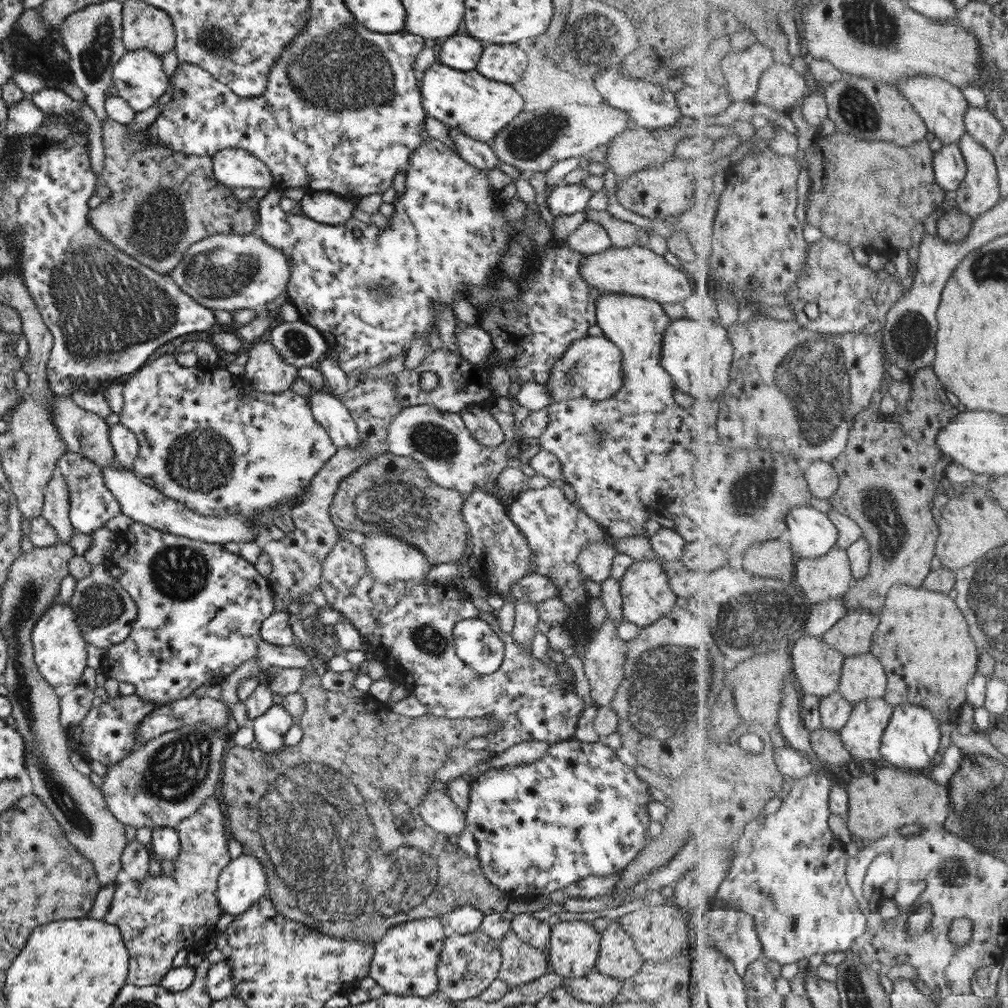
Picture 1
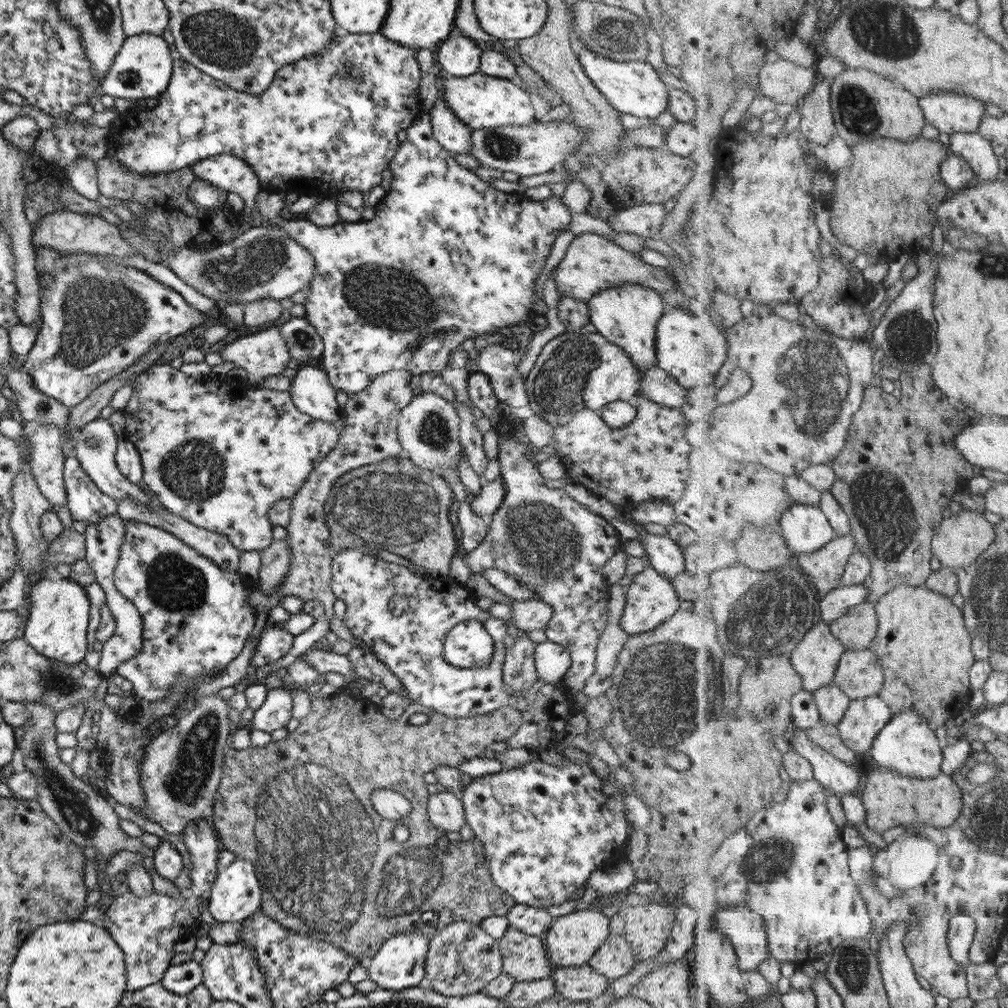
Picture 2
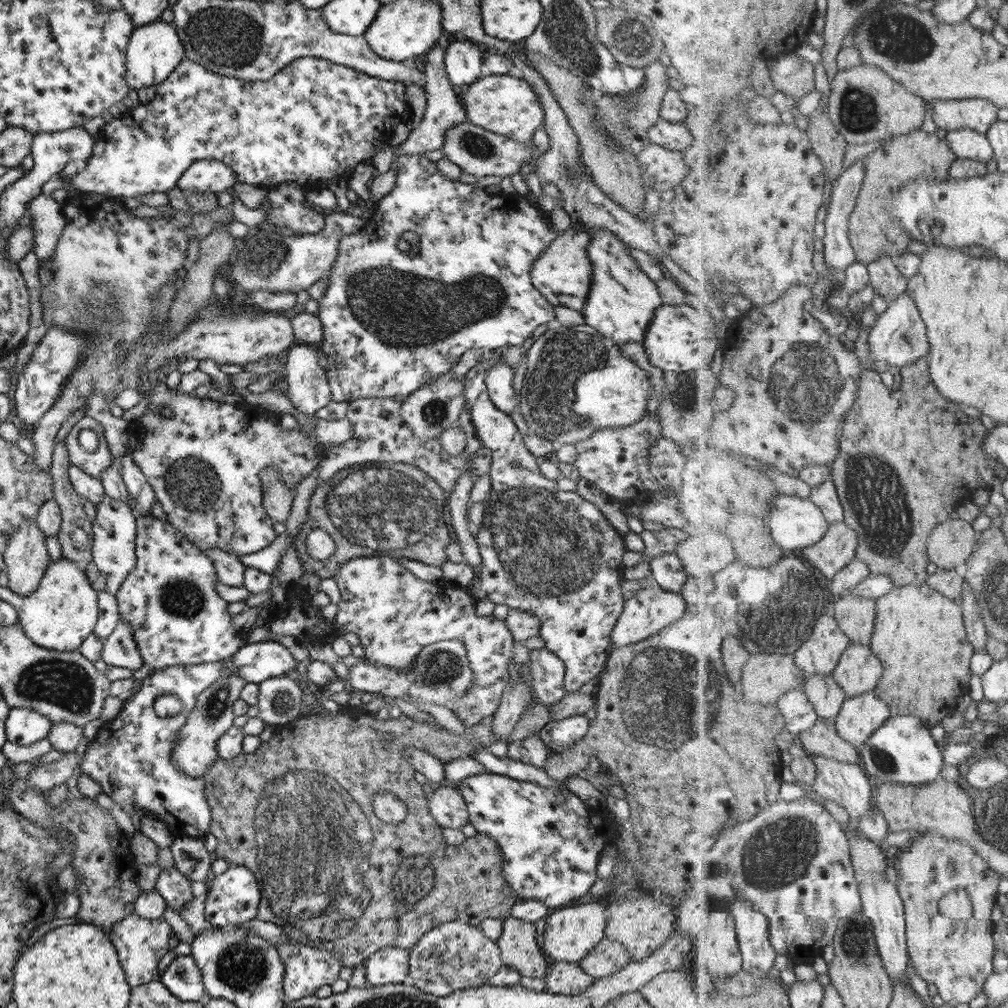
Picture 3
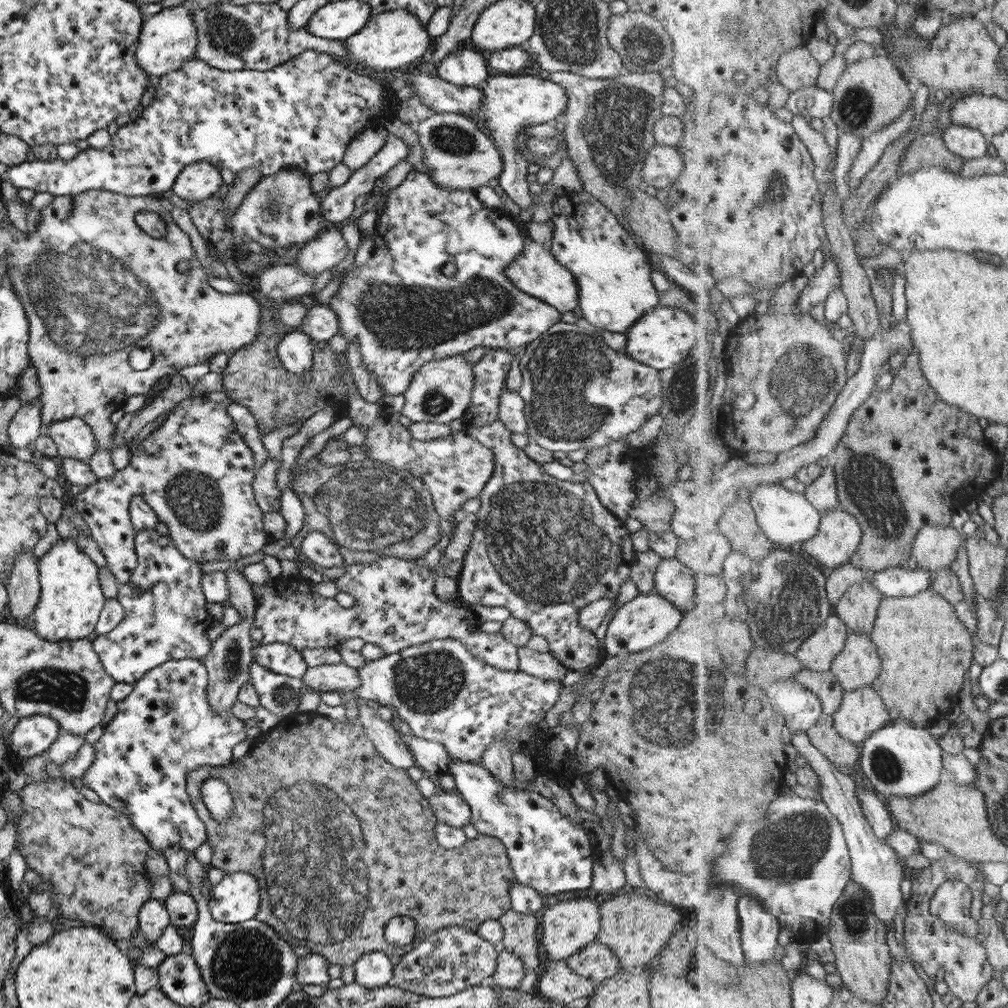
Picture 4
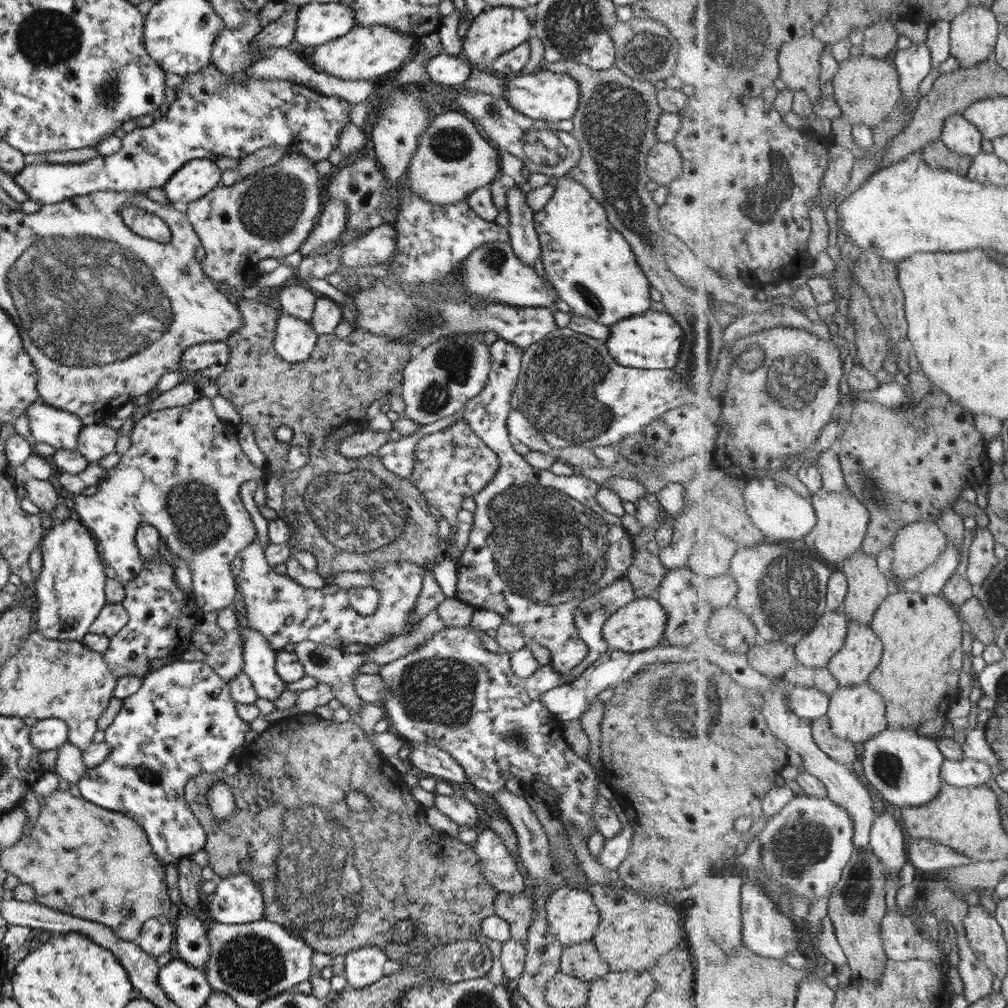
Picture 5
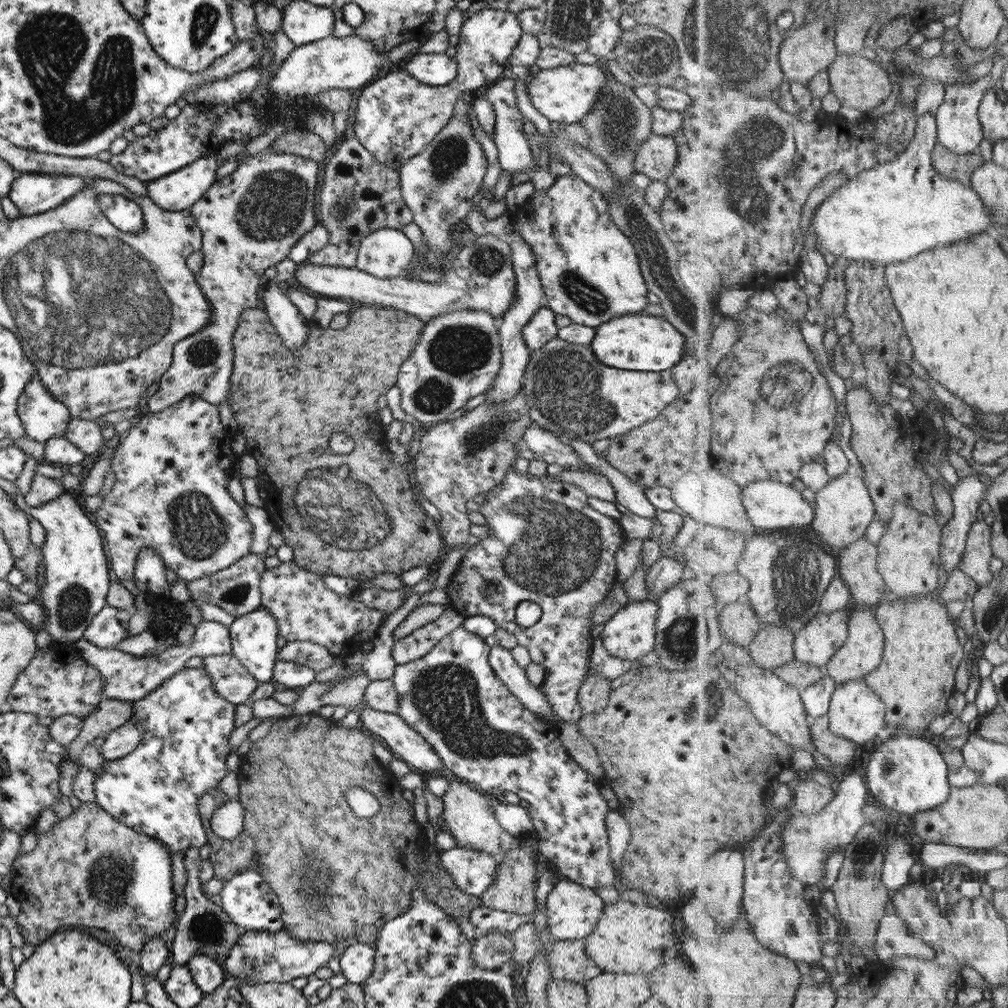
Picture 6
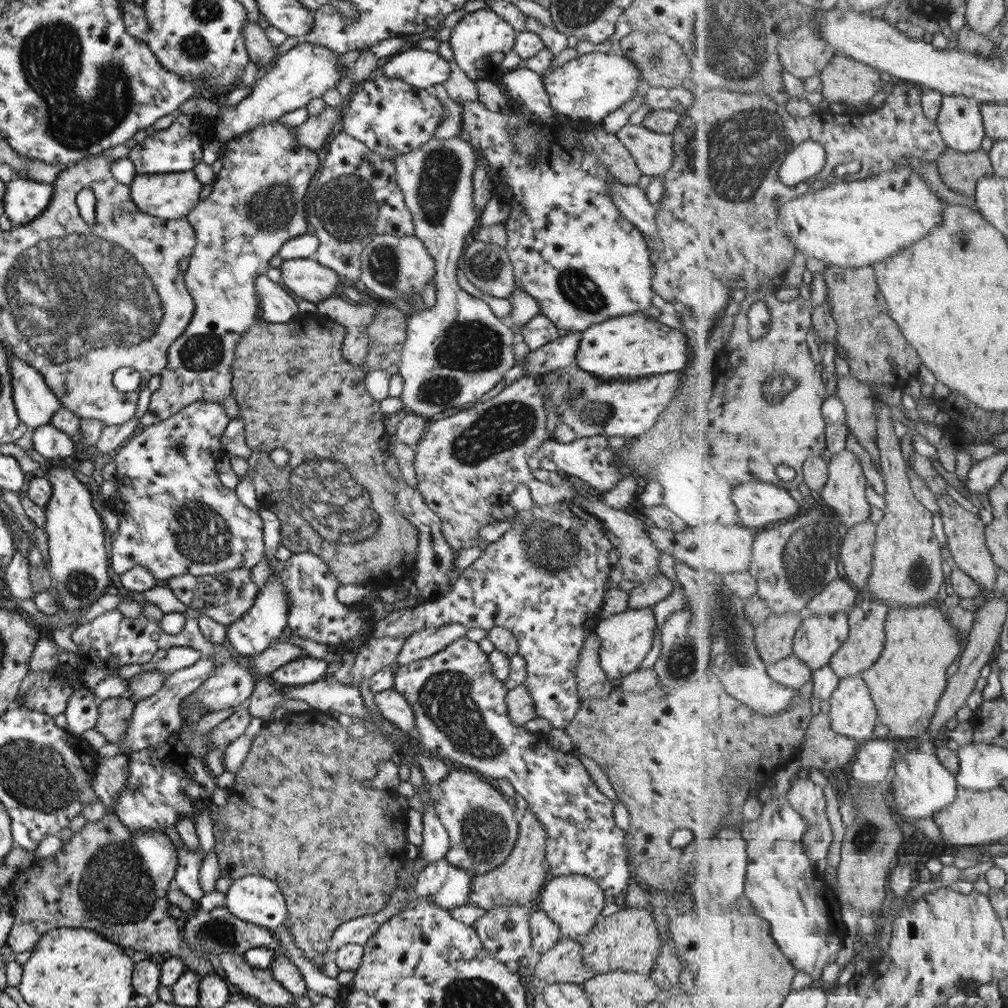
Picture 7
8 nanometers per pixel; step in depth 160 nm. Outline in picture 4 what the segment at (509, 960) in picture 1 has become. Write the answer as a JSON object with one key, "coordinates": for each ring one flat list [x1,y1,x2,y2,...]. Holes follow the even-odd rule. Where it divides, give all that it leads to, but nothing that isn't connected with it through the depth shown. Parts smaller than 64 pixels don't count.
{"coordinates":[[513,909,506,910,497,918,502,928,499,950,507,950,519,958,526,972,533,972,539,965,537,957,537,920]]}

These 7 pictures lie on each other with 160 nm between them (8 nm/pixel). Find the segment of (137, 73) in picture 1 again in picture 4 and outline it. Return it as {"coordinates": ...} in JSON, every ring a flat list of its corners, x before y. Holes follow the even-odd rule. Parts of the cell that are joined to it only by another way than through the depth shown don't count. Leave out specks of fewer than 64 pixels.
{"coordinates":[[184,2,175,8,163,9,156,14,144,17,137,38,135,60,138,67,148,76,161,76,177,70,182,64,194,57,197,47,197,30,193,26,192,4]]}

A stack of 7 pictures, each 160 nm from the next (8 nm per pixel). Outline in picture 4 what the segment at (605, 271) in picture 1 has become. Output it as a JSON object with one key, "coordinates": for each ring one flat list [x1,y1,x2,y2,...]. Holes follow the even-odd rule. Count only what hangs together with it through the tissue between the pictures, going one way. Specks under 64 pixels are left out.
{"coordinates":[[529,237,523,238,521,254,515,256,502,273,517,290,552,306,557,312,569,312,577,308,578,290,573,275,553,258,551,251,545,249,543,244,531,241]]}

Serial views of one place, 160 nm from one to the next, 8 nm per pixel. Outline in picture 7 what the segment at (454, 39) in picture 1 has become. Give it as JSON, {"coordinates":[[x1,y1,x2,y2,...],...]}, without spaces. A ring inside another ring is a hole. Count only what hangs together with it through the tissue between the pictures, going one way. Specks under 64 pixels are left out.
{"coordinates":[[417,47,391,55,381,66,381,74,423,90,445,82,449,78,449,65,437,52]]}

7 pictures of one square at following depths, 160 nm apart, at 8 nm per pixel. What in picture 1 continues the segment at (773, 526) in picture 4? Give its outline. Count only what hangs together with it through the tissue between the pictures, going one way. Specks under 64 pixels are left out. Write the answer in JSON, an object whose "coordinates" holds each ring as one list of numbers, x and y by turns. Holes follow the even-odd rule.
{"coordinates":[[809,504,789,512,787,537,801,559,819,558,837,546,840,533,828,514]]}

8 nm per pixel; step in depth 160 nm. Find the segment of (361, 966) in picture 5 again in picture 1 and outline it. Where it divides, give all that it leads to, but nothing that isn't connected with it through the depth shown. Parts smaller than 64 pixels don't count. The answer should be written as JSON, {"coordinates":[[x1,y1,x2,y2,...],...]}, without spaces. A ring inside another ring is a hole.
{"coordinates":[[444,918,418,919,391,926,383,937,374,943,374,954,369,966,372,978,383,992,393,996,417,996,427,998,437,990,437,962,445,940]]}

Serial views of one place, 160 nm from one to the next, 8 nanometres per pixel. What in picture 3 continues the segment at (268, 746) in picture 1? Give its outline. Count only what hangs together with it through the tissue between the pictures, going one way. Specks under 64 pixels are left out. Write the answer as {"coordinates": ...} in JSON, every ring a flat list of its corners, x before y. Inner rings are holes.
{"coordinates":[[285,675,274,676,258,686,258,717,266,724,282,725,300,716,301,695,307,687]]}

